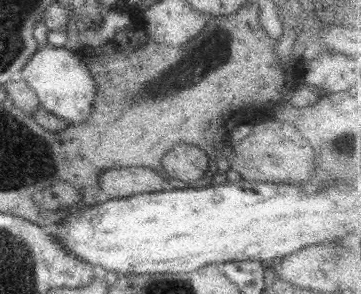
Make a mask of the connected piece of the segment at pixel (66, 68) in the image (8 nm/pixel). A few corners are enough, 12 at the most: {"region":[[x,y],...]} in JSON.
{"region":[[44,45],[16,77],[43,109],[81,123],[95,85],[77,52]]}

